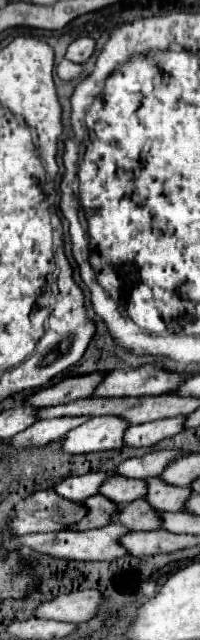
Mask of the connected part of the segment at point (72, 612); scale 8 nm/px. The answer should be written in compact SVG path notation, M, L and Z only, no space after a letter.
M79 590L69 594L59 594L49 602L41 602L35 610L35 618L59 620L59 622L85 622L93 616L101 594L97 590Z

